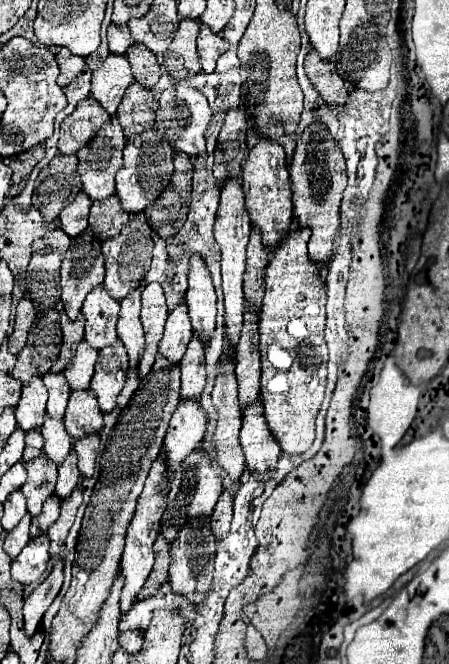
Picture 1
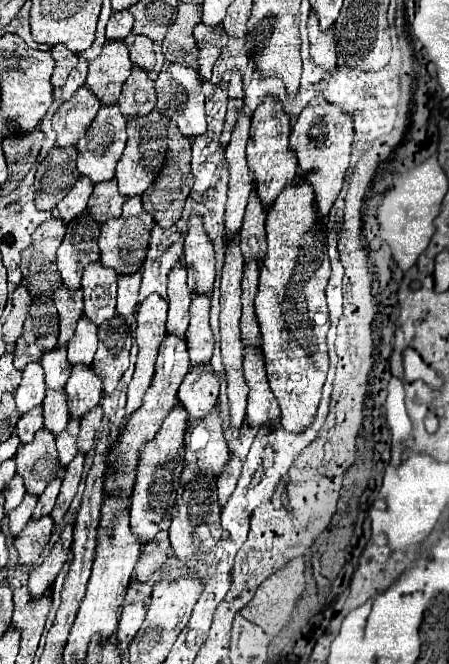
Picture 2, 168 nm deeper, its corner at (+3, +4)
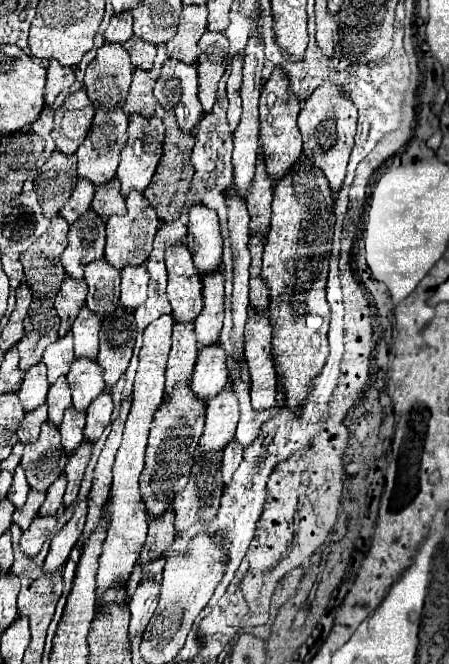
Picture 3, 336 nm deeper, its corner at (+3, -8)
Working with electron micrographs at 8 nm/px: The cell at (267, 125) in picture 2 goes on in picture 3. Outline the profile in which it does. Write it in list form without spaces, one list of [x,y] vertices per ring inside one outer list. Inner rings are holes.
[[[277,66],[271,74],[271,78],[265,82],[263,92],[261,92],[261,148],[265,152],[265,164],[267,164],[267,172],[273,178],[273,182],[279,180],[279,176],[285,176],[289,164],[293,164],[299,156],[301,156],[301,132],[297,126],[297,114],[301,110],[299,98],[291,92],[291,84],[289,78],[285,78],[287,74]]]

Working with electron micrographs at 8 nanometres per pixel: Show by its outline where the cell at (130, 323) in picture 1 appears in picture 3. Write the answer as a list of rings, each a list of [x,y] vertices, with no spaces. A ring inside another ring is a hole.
[[[143,264],[125,266],[121,272],[123,272],[123,280],[121,280],[121,298],[119,300],[125,308],[137,308],[147,298],[149,272]]]

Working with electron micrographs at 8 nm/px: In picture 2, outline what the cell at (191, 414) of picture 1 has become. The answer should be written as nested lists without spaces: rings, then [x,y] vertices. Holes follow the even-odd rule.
[[[211,366],[191,368],[185,380],[179,386],[177,400],[181,408],[187,412],[187,424],[193,426],[197,420],[203,420],[217,404],[219,380],[213,374]]]

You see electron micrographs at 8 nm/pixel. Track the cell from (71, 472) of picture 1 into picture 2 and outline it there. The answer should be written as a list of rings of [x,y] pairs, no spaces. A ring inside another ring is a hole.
[[[69,420],[65,432],[61,436],[57,436],[57,450],[59,450],[59,462],[65,468],[75,456],[77,456],[77,440],[79,434],[79,420]]]

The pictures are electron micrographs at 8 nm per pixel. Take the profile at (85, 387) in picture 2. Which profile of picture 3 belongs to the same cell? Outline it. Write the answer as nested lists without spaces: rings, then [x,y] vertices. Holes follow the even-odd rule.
[[[75,358],[67,374],[67,380],[73,390],[73,406],[81,412],[89,408],[89,404],[105,388],[103,368],[97,364],[97,360],[91,358]]]

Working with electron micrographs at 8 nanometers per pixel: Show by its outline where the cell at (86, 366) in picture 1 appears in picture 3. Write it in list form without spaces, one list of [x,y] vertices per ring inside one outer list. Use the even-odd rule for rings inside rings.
[[[83,306],[71,328],[73,338],[75,338],[75,356],[97,358],[99,326],[101,326],[101,316]]]

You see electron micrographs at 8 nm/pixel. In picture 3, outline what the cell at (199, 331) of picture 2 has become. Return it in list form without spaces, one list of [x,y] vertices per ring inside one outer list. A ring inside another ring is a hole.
[[[221,268],[207,274],[203,278],[203,310],[195,318],[195,334],[197,334],[197,348],[205,348],[207,344],[215,344],[223,326],[223,304],[225,304],[225,274]]]

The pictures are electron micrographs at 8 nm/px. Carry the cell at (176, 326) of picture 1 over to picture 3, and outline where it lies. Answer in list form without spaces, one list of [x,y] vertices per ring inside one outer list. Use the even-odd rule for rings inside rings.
[[[185,242],[169,246],[165,250],[165,262],[169,276],[167,296],[175,322],[191,322],[203,308],[201,272],[195,268]]]

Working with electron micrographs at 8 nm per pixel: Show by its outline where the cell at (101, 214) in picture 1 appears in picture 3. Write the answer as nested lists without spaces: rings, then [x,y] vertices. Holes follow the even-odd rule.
[[[113,178],[107,184],[97,186],[91,206],[103,216],[103,220],[107,220],[111,214],[125,214],[125,198],[119,192],[119,180]]]

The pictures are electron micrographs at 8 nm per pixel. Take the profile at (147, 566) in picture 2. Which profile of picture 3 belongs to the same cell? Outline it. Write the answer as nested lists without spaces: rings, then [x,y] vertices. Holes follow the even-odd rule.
[[[167,508],[159,518],[149,518],[149,532],[141,550],[141,564],[147,564],[163,556],[163,552],[173,544],[175,540],[173,520],[175,520],[173,508]]]

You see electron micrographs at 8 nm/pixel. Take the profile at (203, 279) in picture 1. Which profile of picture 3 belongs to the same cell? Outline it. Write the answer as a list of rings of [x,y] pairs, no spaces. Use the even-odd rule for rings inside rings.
[[[193,204],[189,208],[189,224],[187,224],[187,246],[193,254],[193,262],[201,274],[209,274],[217,270],[221,264],[223,238],[219,228],[217,212],[203,204]]]

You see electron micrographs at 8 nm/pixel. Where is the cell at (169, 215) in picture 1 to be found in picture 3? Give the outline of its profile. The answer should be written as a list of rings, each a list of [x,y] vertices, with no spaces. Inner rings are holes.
[[[173,112],[163,114],[163,124],[165,124],[165,142],[163,142],[163,156],[159,160],[159,166],[155,170],[155,176],[151,184],[145,188],[145,198],[149,204],[155,208],[157,216],[163,222],[173,222],[181,214],[185,206],[185,196],[189,192],[189,180],[193,176],[193,164],[191,164],[191,150],[195,144],[195,138],[191,132],[183,132],[175,120]]]

